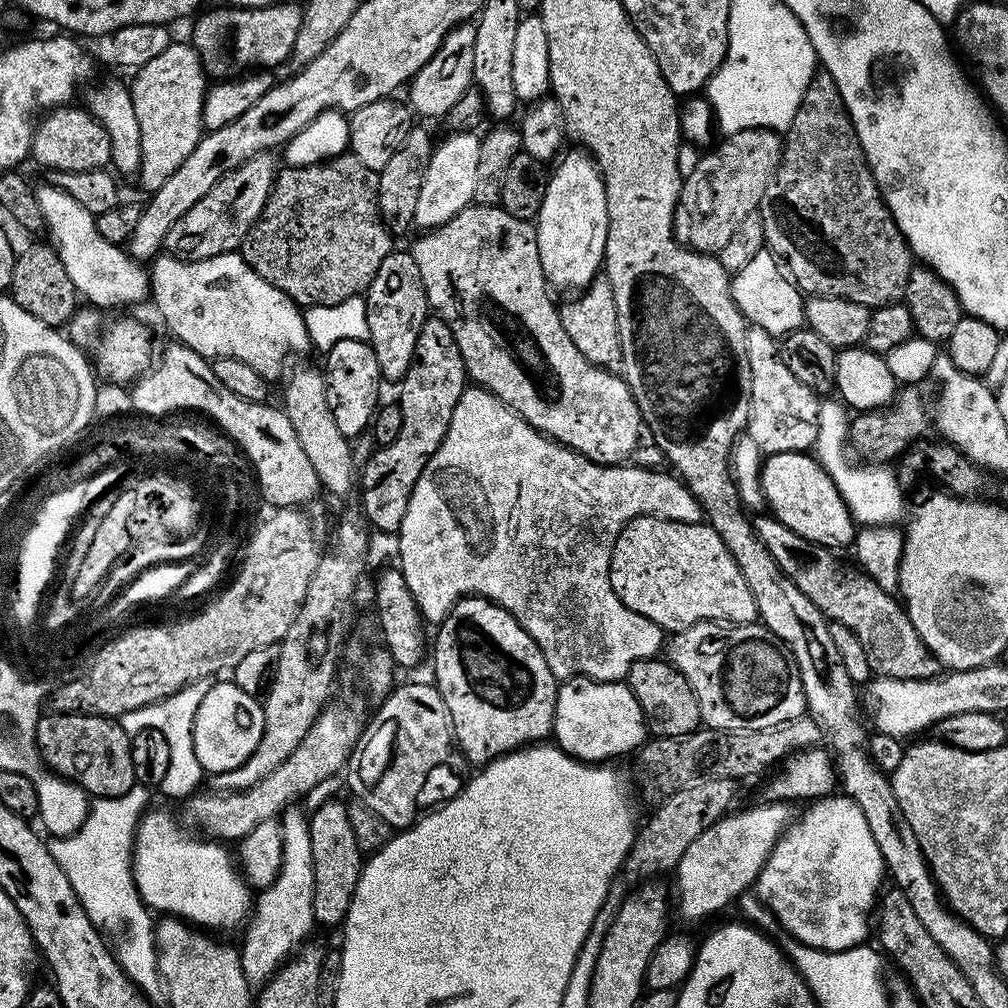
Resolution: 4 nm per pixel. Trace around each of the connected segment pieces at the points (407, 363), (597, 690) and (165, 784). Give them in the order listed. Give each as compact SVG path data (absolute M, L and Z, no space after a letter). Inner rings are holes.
M393 250L389 256L382 258L382 266L378 266L378 274L374 274L364 296L364 305L367 341L378 358L381 377L385 381L399 382L410 370L418 334L430 316L422 274L418 274L418 262L414 262L411 251Z
M574 676L557 687L552 736L556 747L567 756L582 760L585 764L612 762L615 756L635 753L648 735L642 710L627 683Z
M207 675L167 696L166 699L159 700L157 703L150 703L138 710L128 711L126 715L119 717L118 722L126 730L128 736L133 736L146 729L161 730L162 734L166 735L170 745L169 769L166 770L166 775L158 786L159 793L163 797L167 797L169 792L182 792L188 797L201 787L199 784L203 783L204 771L194 753L194 714L197 712L198 706L201 705L202 699L206 698L206 694L217 682L217 675Z

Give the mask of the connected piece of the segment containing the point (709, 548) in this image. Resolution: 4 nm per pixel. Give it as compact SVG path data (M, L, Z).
M661 516L634 518L616 536L608 567L614 594L630 610L675 634L703 620L750 624L757 619L756 599L726 550L726 542L707 522L687 524Z

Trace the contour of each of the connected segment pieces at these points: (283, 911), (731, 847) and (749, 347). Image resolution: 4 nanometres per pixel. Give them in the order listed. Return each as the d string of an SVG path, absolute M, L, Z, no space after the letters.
M289 806L279 817L282 830L282 866L278 870L278 878L269 888L263 889L255 897L251 913L246 921L244 932L244 945L239 945L242 970L246 974L249 985L260 986L271 979L285 961L289 959L309 939L314 929L314 858L310 854L309 817L298 806Z
M763 802L745 812L733 811L716 820L682 854L682 862L674 869L676 892L680 895L680 912L688 920L700 920L720 912L728 903L739 901L753 887L760 867L766 862L780 833L788 827L789 805Z
M749 327L746 334L746 358L750 362L750 418L746 435L758 442L760 451L808 452L818 438L818 414L821 397L794 378L780 357L777 337L761 328Z

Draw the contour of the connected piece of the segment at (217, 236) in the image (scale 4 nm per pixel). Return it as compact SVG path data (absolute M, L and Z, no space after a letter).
M261 154L250 158L233 172L228 172L206 194L206 198L198 198L174 226L170 226L170 234L166 234L163 251L180 260L205 260L218 254L226 254L239 249L246 238L250 226L262 214L266 202L272 193L272 185L276 183L278 164L271 160L271 155Z

